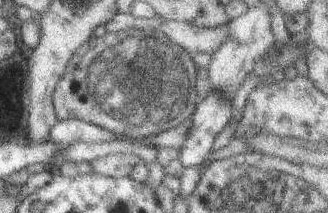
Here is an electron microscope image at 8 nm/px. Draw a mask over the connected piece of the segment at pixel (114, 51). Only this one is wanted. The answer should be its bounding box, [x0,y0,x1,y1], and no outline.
[52,28,201,139]

